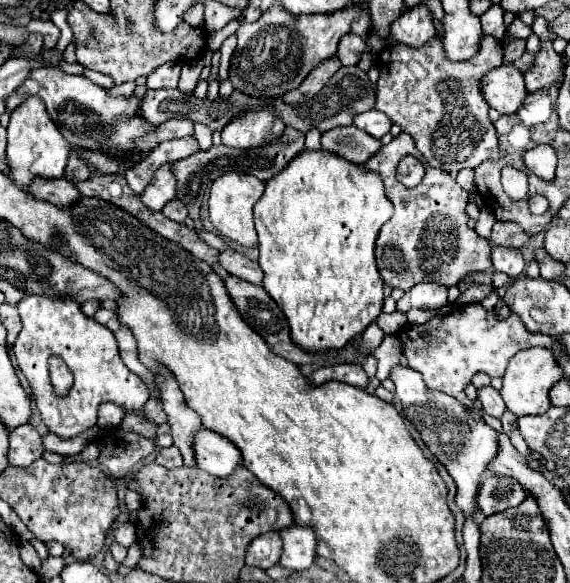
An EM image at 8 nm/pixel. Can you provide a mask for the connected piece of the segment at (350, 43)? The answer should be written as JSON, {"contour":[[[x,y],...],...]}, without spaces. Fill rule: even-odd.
{"contour":[[[345,34],[345,38],[341,38],[337,56],[343,66],[353,66],[359,62],[363,52],[367,52],[367,42],[357,34]]]}

